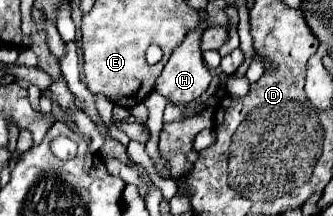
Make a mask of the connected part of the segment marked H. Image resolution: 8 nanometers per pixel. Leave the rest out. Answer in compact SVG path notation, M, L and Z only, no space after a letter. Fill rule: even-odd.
M207 26L187 34L155 80L155 90L173 104L189 104L199 100L211 82L211 72L199 52L199 36L205 28Z

